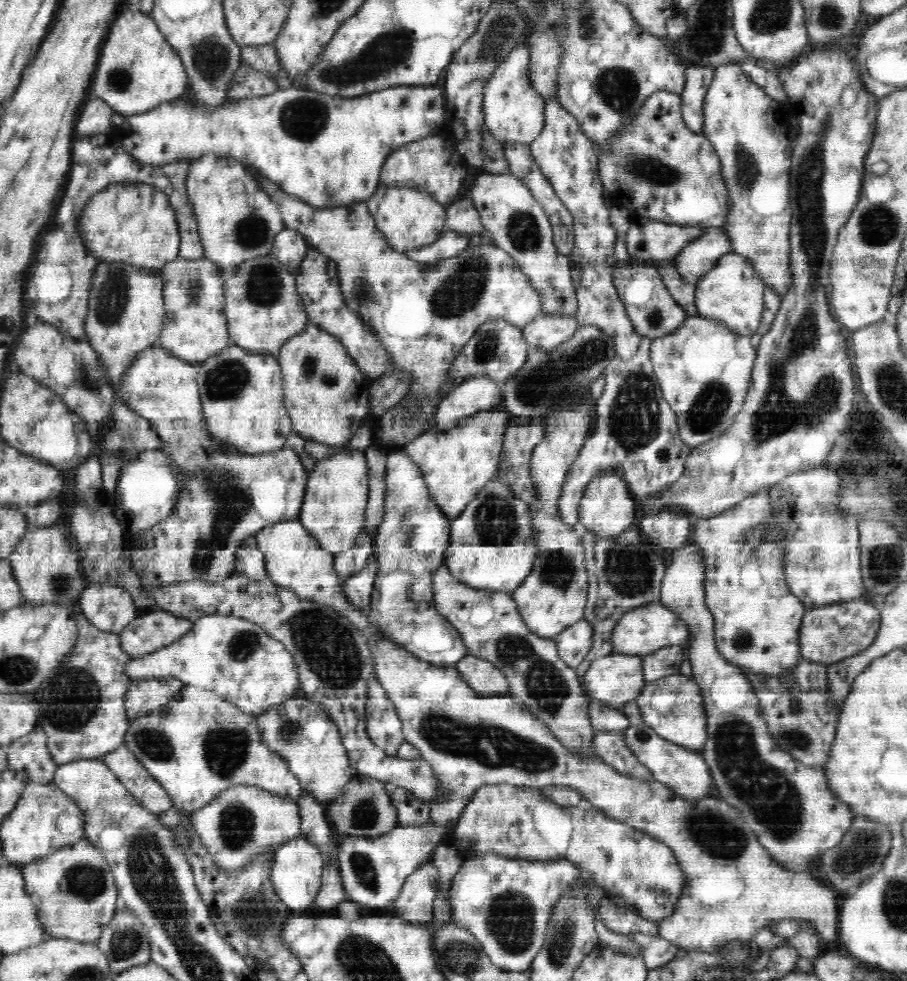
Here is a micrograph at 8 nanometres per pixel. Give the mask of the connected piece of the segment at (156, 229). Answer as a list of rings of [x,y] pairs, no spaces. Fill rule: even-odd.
[[[126,182],[108,185],[85,204],[76,226],[98,260],[124,260],[148,270],[159,271],[167,262],[179,257],[180,231],[175,208],[172,208],[167,193],[151,184]],[[129,186],[136,188],[141,198],[140,208],[130,216],[121,216],[116,202]]]

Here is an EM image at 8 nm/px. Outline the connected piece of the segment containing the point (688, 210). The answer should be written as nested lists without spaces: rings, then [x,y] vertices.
[[[658,91],[649,96],[634,122],[628,123],[614,142],[596,145],[596,152],[599,152],[599,175],[605,195],[629,212],[666,224],[703,225],[704,228],[722,227],[727,222],[730,197],[723,179],[723,165],[708,137],[703,132],[692,132],[684,122],[681,95]]]

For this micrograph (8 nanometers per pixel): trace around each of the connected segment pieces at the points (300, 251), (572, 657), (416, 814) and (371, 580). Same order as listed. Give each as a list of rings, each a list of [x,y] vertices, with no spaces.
[[[286,226],[282,232],[276,235],[273,249],[278,260],[296,275],[310,246],[304,235],[296,229]]]
[[[582,619],[553,637],[560,659],[570,668],[576,669],[592,649],[592,634],[592,623]]]
[[[386,782],[388,792],[399,812],[400,825],[424,825],[429,820],[430,805],[425,800],[416,798],[408,789],[402,788],[394,782]]]
[[[372,554],[367,565],[358,574],[343,581],[347,599],[365,614],[370,612],[372,592],[375,591],[375,580],[378,574],[378,557]]]

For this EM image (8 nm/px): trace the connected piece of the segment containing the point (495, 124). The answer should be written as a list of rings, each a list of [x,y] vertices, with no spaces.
[[[526,44],[515,45],[493,70],[483,87],[484,127],[493,138],[503,144],[529,145],[540,136],[545,125],[545,104],[542,96],[532,88],[529,79],[529,48]]]

